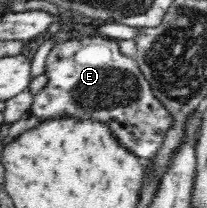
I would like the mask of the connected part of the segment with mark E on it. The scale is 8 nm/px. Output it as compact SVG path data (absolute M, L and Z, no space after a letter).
M99 35L87 36L81 40L70 39L57 42L46 58L48 83L33 95L30 112L38 120L47 120L59 116L90 118L109 125L116 139L142 161L155 159L155 154L165 140L167 131L173 124L173 117L167 107L155 96L150 82L143 76L133 57L127 57L119 51L118 42Z

